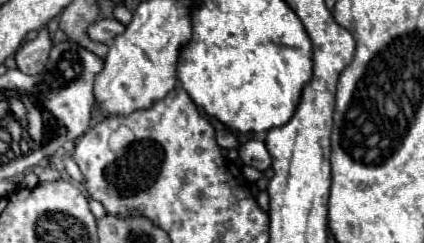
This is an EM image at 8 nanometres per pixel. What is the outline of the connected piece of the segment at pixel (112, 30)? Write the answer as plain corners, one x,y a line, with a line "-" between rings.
111,18
111,20
99,20
99,22
95,22
93,26
89,26
89,36
91,36
91,40
95,40
95,42
105,42
105,44
109,44
115,36
123,34
125,28
127,28
127,26
121,24
119,20
115,20
115,18

